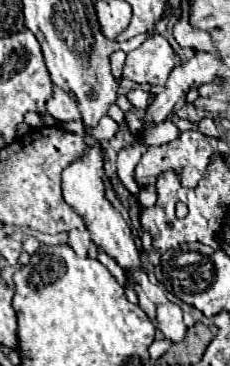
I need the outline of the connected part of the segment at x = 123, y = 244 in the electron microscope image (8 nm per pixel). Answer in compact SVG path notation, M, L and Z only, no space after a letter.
M102 144L88 146L84 156L78 158L76 162L72 162L62 172L62 196L64 196L66 204L72 206L74 212L84 218L84 224L86 224L86 230L90 232L92 242L122 266L122 270L126 272L126 278L128 278L128 282L124 286L126 288L126 298L130 302L138 302L138 294L132 288L132 284L134 284L132 274L134 274L134 270L140 270L140 272L146 272L146 270L142 268L140 250L134 244L134 236L132 236L130 226L120 216L120 212L112 206L112 202L106 198L104 180L106 180L106 174L104 174L104 148L102 148Z

